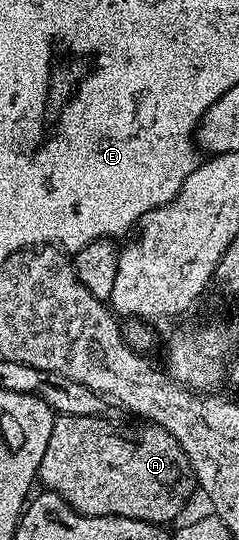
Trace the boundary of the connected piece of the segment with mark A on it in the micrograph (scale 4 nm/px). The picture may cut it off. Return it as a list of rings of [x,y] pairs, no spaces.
[[[60,416],[57,417],[54,428],[50,432],[50,444],[46,444],[46,452],[42,456],[42,464],[40,465],[39,481],[44,481],[43,489],[45,491],[57,494],[65,498],[80,514],[85,514],[87,518],[133,518],[134,520],[142,520],[143,522],[154,522],[157,524],[169,524],[184,510],[184,505],[192,498],[192,493],[197,493],[198,483],[196,477],[192,474],[190,464],[186,460],[186,452],[182,452],[182,448],[178,444],[178,440],[174,440],[174,436],[170,436],[170,432],[166,432],[164,427],[155,424],[144,424],[140,434],[132,426],[115,426],[112,422],[107,422],[107,417],[91,418],[90,416]]]

